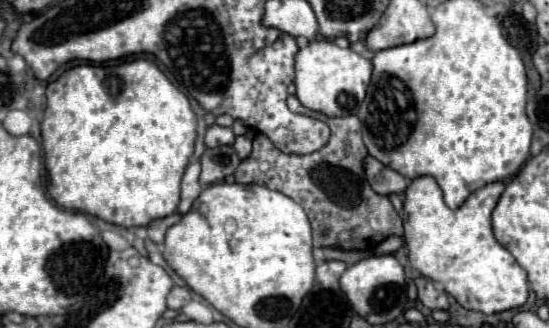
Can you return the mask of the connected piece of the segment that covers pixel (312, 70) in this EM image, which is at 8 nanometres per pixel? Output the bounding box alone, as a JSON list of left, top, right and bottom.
[296,41,372,117]

